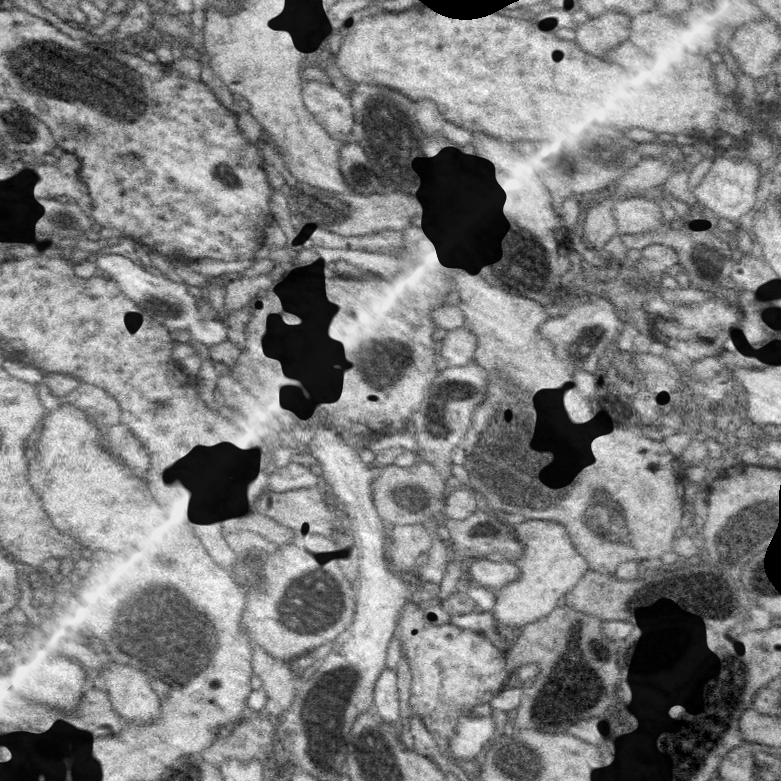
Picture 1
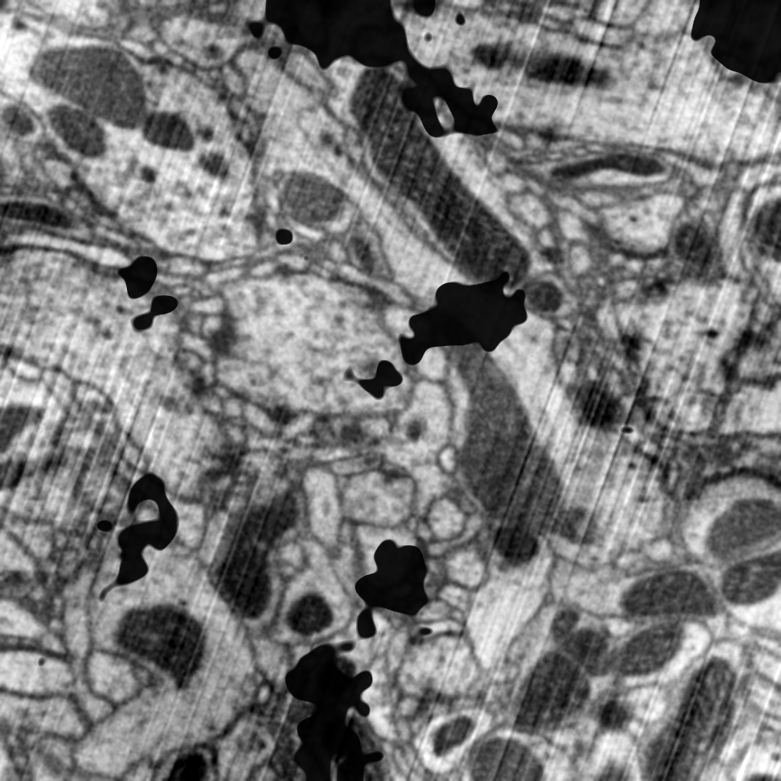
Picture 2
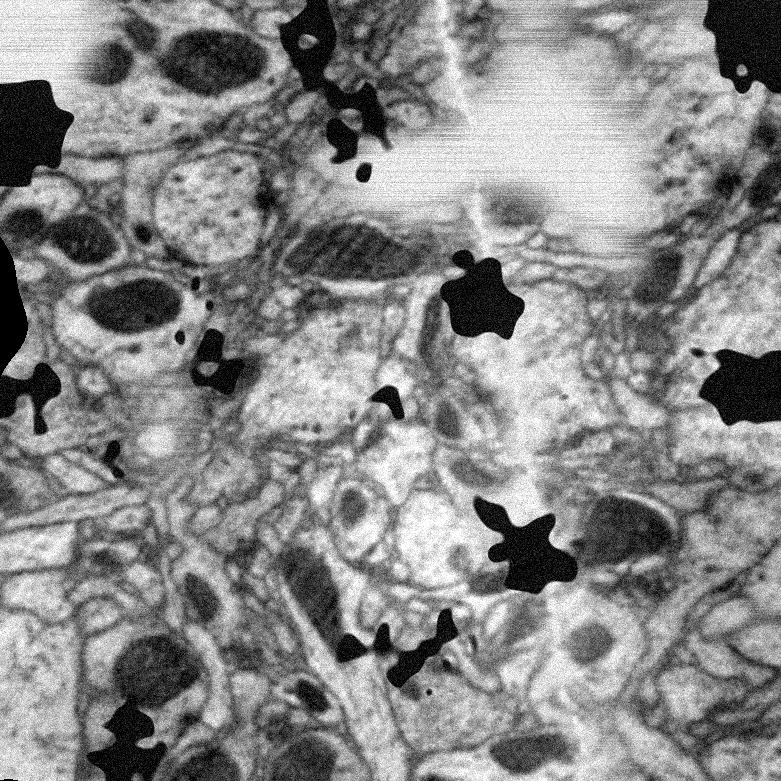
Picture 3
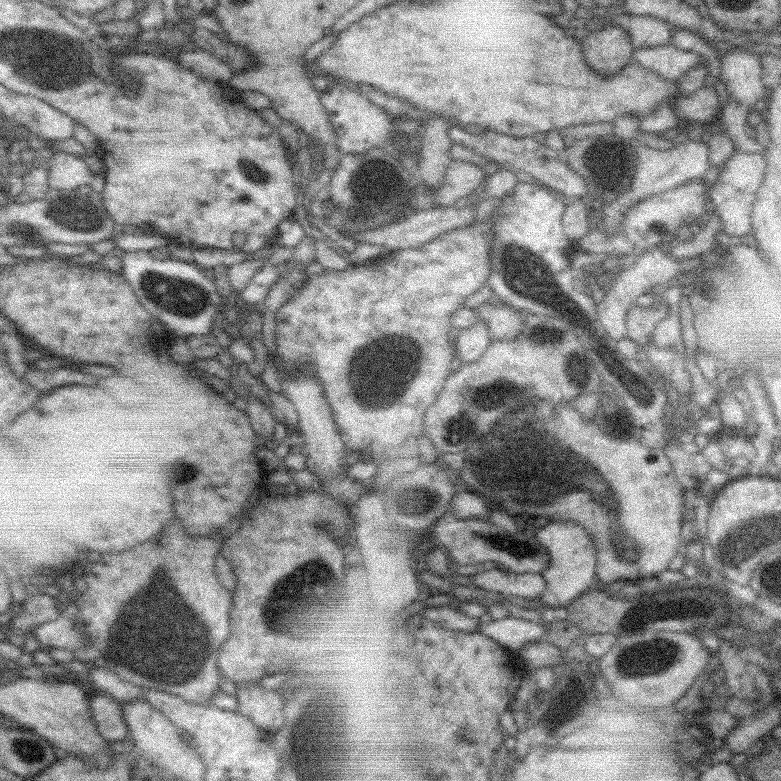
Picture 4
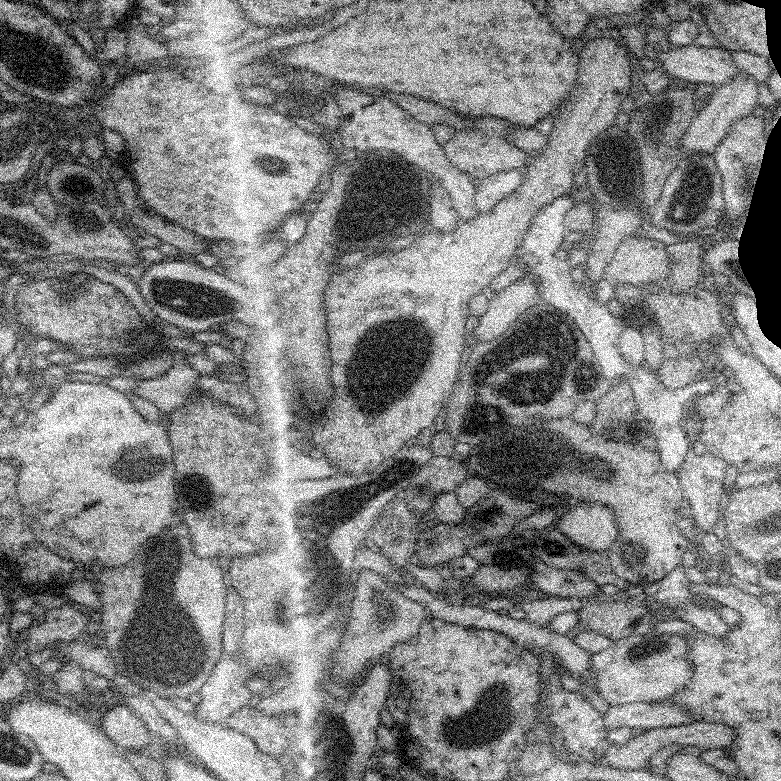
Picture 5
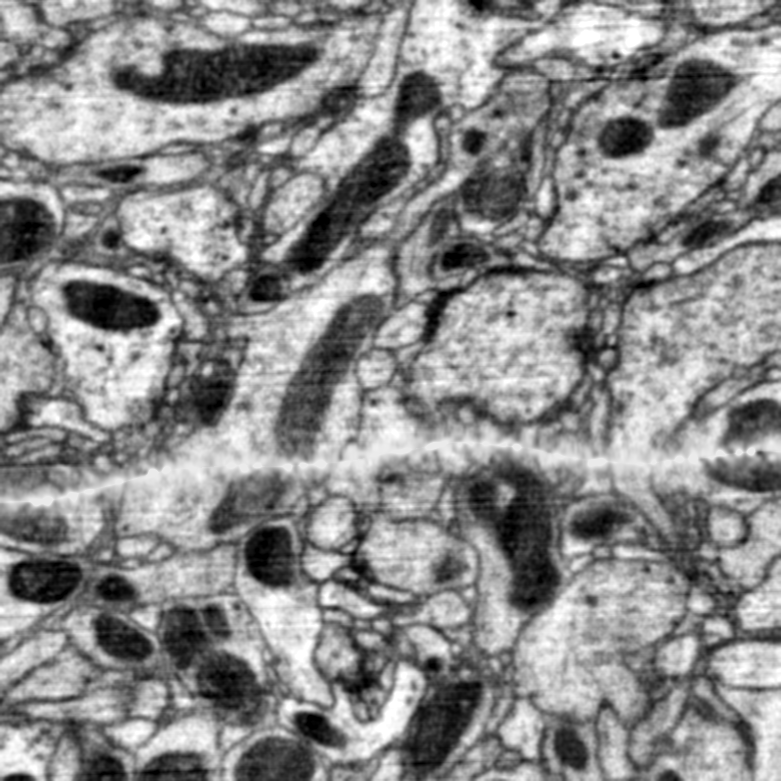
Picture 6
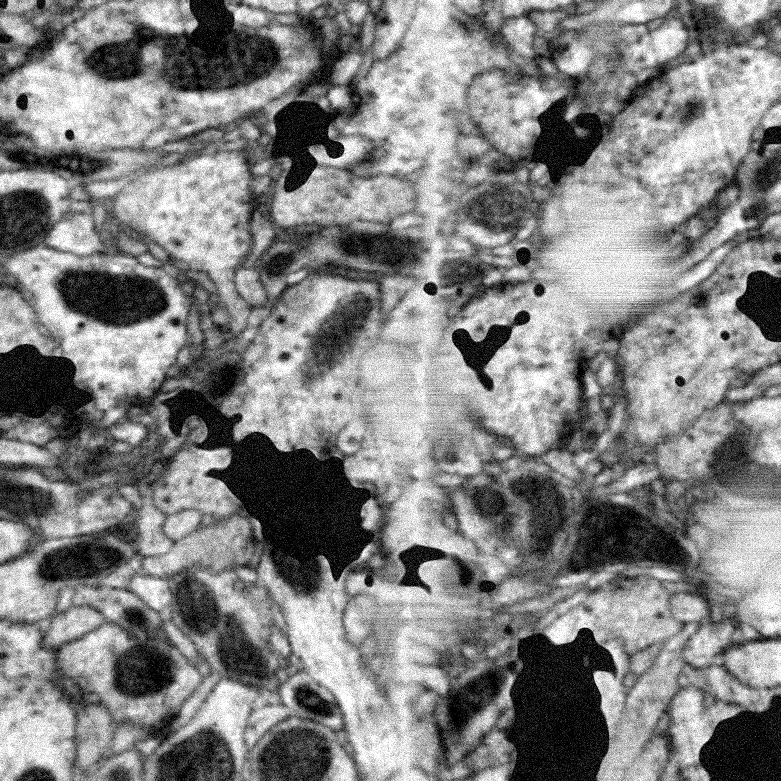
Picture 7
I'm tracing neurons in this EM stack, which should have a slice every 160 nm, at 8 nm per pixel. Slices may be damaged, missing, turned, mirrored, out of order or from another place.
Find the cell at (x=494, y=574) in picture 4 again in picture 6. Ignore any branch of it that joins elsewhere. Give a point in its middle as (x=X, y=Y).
(x=320, y=566)

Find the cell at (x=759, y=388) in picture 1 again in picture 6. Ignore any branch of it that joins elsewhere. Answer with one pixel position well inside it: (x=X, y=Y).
(x=56, y=412)

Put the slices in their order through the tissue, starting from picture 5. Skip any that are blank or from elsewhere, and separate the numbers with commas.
5, 4, 1, 2, 6, 7, 3

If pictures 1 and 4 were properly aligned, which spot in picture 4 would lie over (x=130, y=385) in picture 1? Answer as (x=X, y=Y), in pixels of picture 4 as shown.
(x=136, y=379)

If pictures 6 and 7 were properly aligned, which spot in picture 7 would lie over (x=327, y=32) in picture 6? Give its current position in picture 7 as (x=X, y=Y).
(x=318, y=20)

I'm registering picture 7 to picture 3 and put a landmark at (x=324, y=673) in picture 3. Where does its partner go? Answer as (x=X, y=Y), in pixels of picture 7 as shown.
(x=325, y=669)

